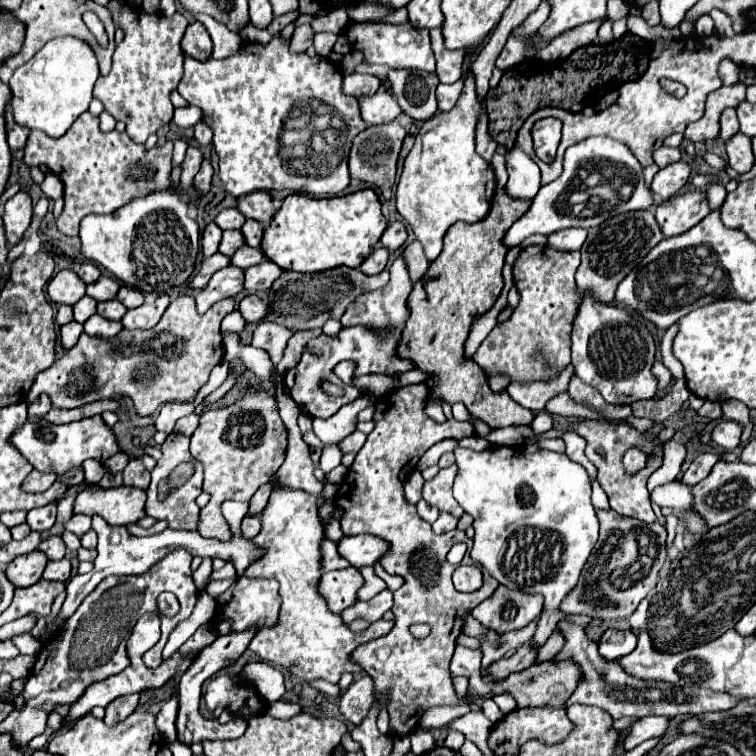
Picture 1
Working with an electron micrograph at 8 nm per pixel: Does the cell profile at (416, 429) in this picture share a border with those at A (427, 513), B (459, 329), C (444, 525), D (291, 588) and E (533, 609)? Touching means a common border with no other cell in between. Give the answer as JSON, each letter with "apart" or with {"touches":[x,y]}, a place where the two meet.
{"A":{"touches":[421,517]},"B":{"touches":[428,391]},"C":{"touches":[440,533]},"D":{"touches":[361,644]},"E":{"touches":[485,598]}}

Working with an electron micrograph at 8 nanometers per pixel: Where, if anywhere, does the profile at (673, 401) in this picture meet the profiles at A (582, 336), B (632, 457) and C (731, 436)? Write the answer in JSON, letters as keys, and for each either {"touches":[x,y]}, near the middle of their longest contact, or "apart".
{"A":{"touches":[642,399]},"B":"apart","C":"apart"}

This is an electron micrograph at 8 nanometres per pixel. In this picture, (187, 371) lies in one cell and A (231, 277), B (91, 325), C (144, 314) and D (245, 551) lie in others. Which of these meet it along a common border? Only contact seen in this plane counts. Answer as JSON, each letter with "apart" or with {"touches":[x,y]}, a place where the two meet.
{"A":{"touches":[210,307]},"B":{"touches":[101,337]},"C":{"touches":[155,324]},"D":"apart"}

